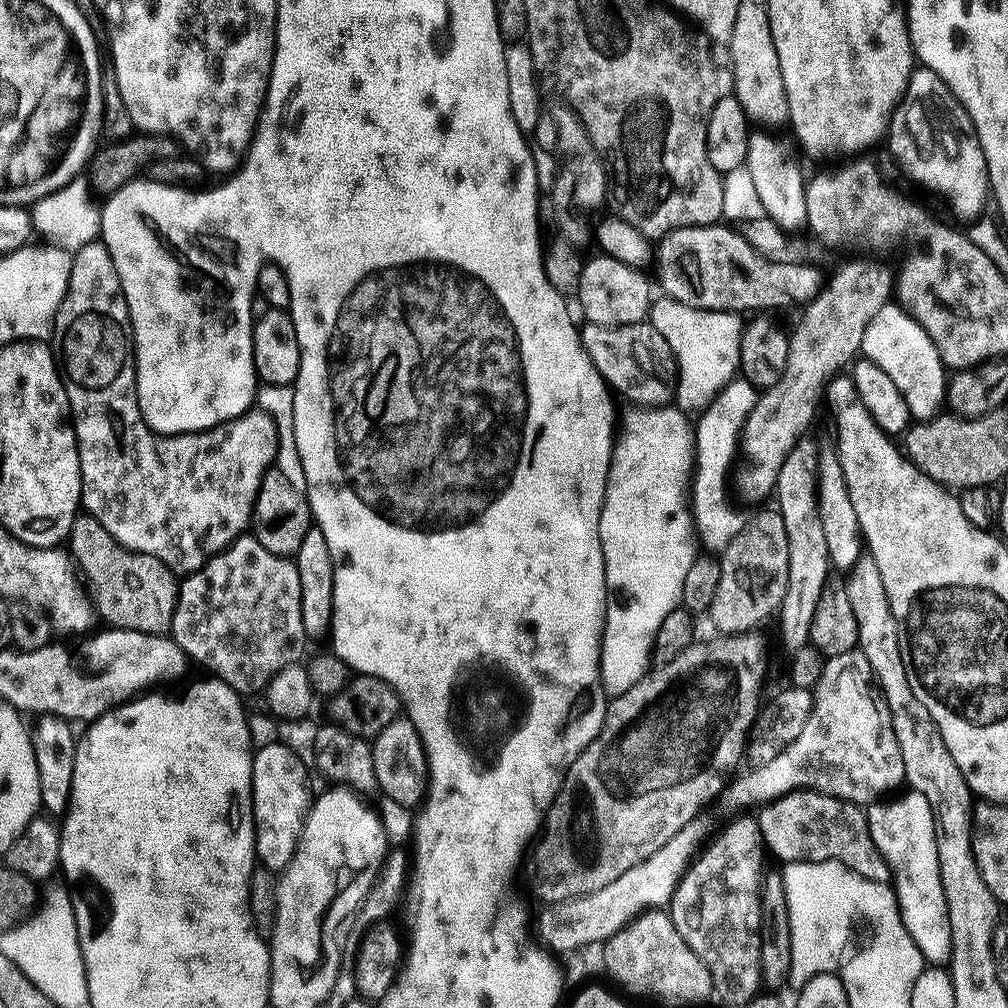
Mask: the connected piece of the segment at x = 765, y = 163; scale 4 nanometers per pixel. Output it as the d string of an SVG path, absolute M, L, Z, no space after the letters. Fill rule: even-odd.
M768 132L748 133L748 149L744 163L748 169L754 186L758 189L758 198L764 207L764 215L770 217L785 232L795 233L795 228L803 229L807 225L806 218L806 172L800 169L794 153L788 149L784 140L771 136Z

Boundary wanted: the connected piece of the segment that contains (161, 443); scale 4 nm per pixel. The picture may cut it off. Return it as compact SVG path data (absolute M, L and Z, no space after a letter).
M93 242L88 245L82 246L81 249L75 251L72 258L72 265L70 266L70 282L66 286L66 294L62 298L62 302L58 306L58 314L56 315L56 321L52 327L52 334L50 337L50 347L56 357L56 367L60 370L60 377L64 383L64 389L66 390L66 398L68 399L68 410L72 418L72 427L76 430L76 445L78 446L78 458L80 459L80 502L83 511L87 515L92 516L98 522L102 522L102 526L106 526L106 530L110 530L110 534L122 547L128 548L132 552L141 552L142 554L150 554L154 558L158 558L163 564L169 568L170 571L177 574L187 574L189 572L197 572L199 568L210 557L216 555L216 553L222 551L223 548L227 548L237 536L243 536L249 531L252 523L252 507L256 501L256 495L258 494L258 486L262 482L265 472L269 468L273 467L276 450L277 450L277 437L275 422L261 410L253 410L254 412L248 412L243 414L237 414L232 419L226 421L224 424L216 424L213 428L207 428L201 432L180 432L177 436L161 436L160 433L153 430L153 428L145 422L140 413L140 407L138 406L138 398L136 397L136 351L132 345L132 323L130 322L130 314L128 313L128 307L126 306L126 298L124 297L124 291L120 285L120 279L118 278L118 270L114 270L114 258L110 258L110 250L103 242Z

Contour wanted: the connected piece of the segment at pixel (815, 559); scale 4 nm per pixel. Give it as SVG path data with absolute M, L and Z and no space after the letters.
M804 434L793 445L792 449L782 462L782 468L778 470L778 478L774 489L774 500L778 505L778 511L782 514L782 522L786 522L786 538L788 539L788 553L790 554L790 566L788 567L788 585L784 602L778 609L780 616L780 634L784 638L784 644L789 653L794 653L806 643L809 643L808 635L814 618L814 610L818 606L818 598L824 589L824 583L830 575L830 563L827 552L825 531L822 530L822 522L819 516L819 502L817 500L817 472L822 463L820 448Z

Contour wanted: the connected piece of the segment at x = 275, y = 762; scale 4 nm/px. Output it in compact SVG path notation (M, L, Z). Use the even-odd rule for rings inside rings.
M283 742L255 749L252 757L252 818L256 821L256 859L269 870L283 870L292 861L304 817L308 815L308 772L300 756Z

